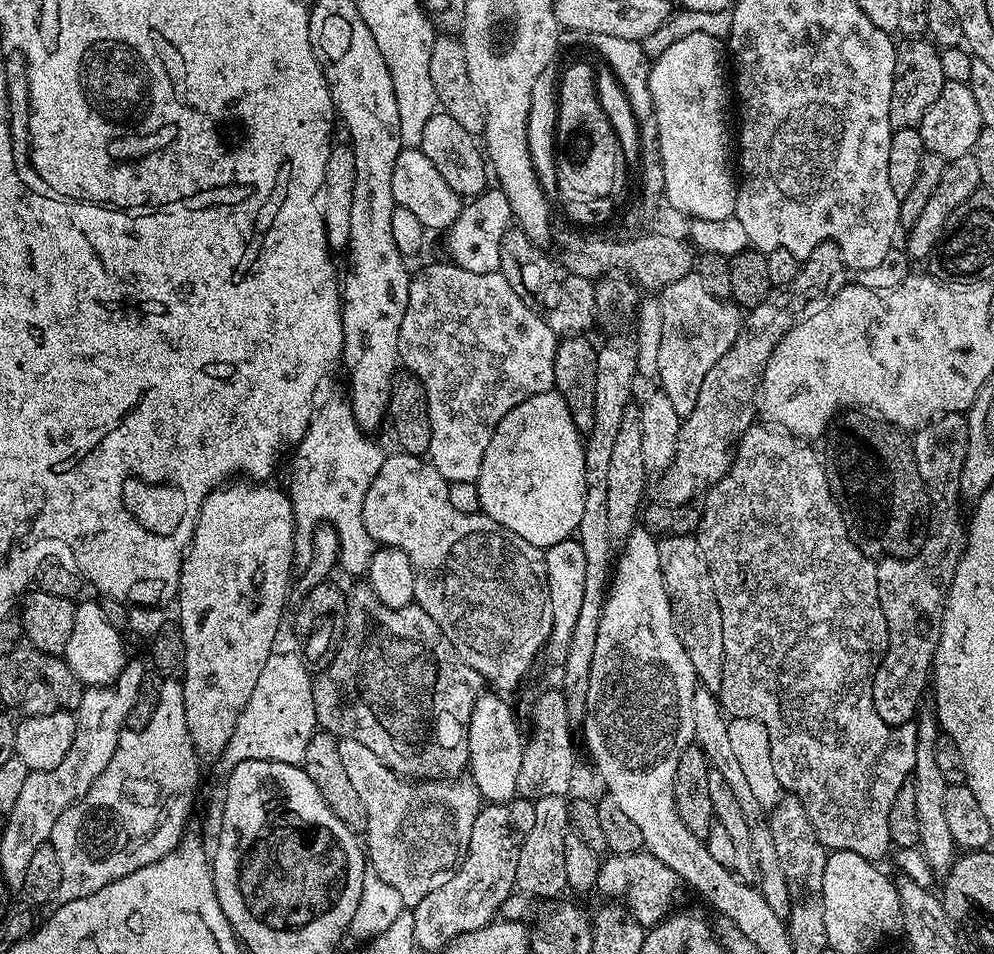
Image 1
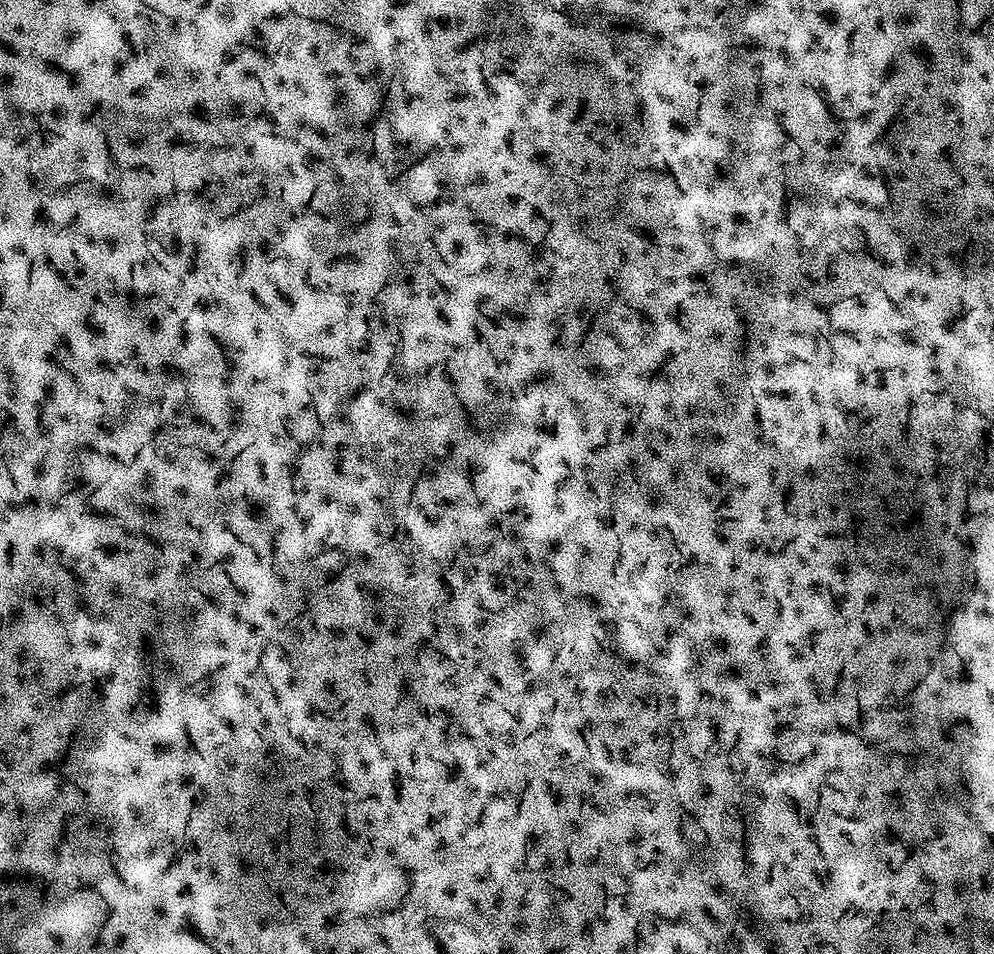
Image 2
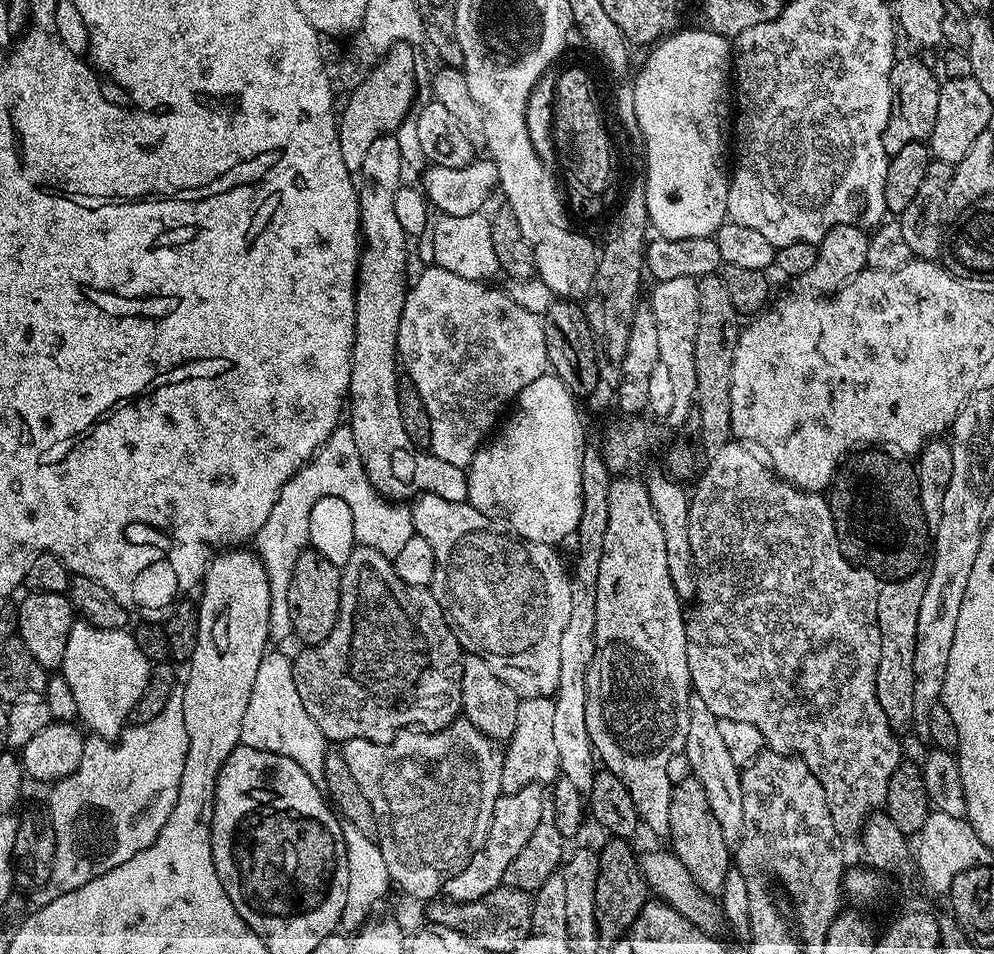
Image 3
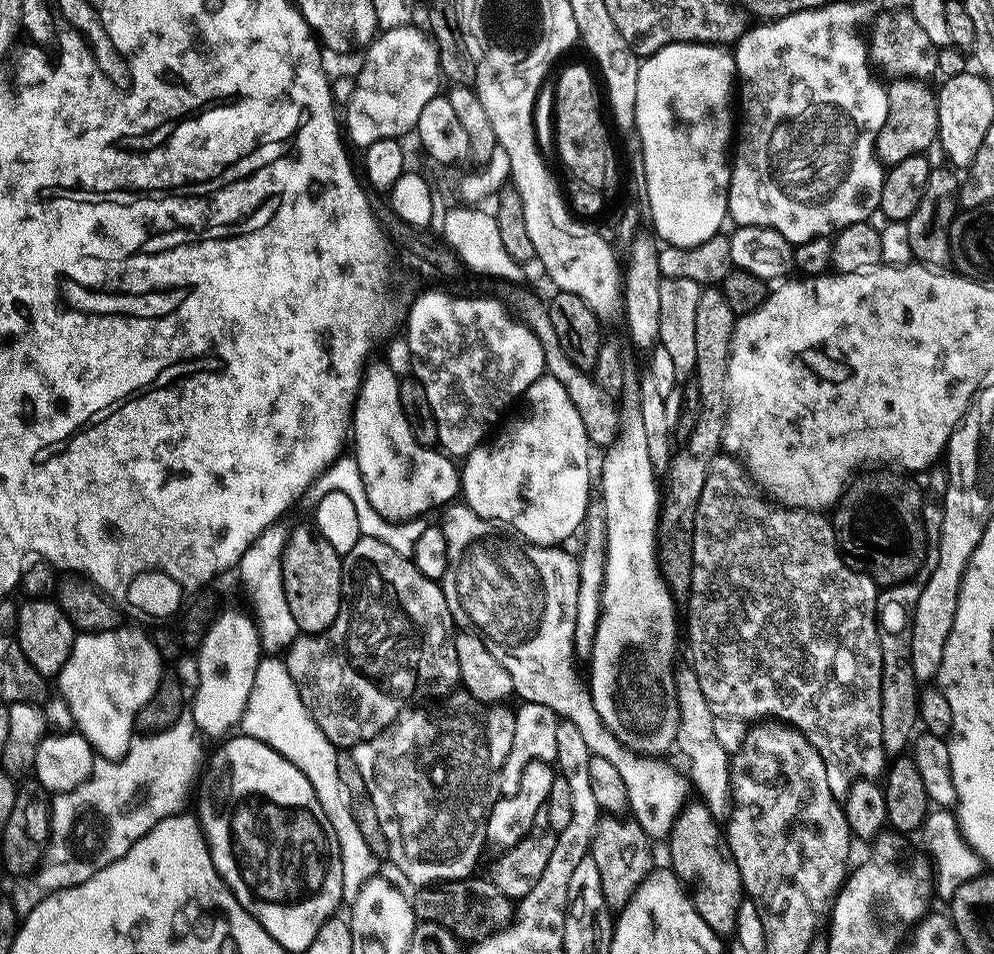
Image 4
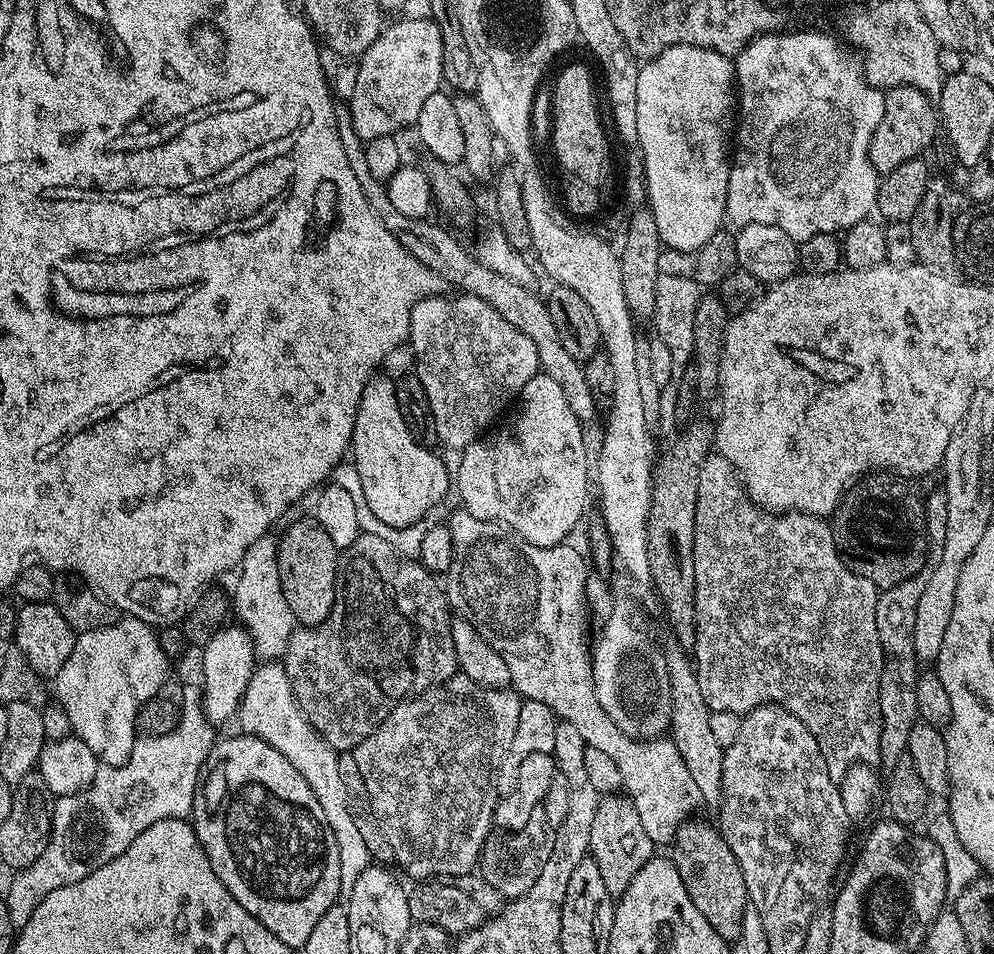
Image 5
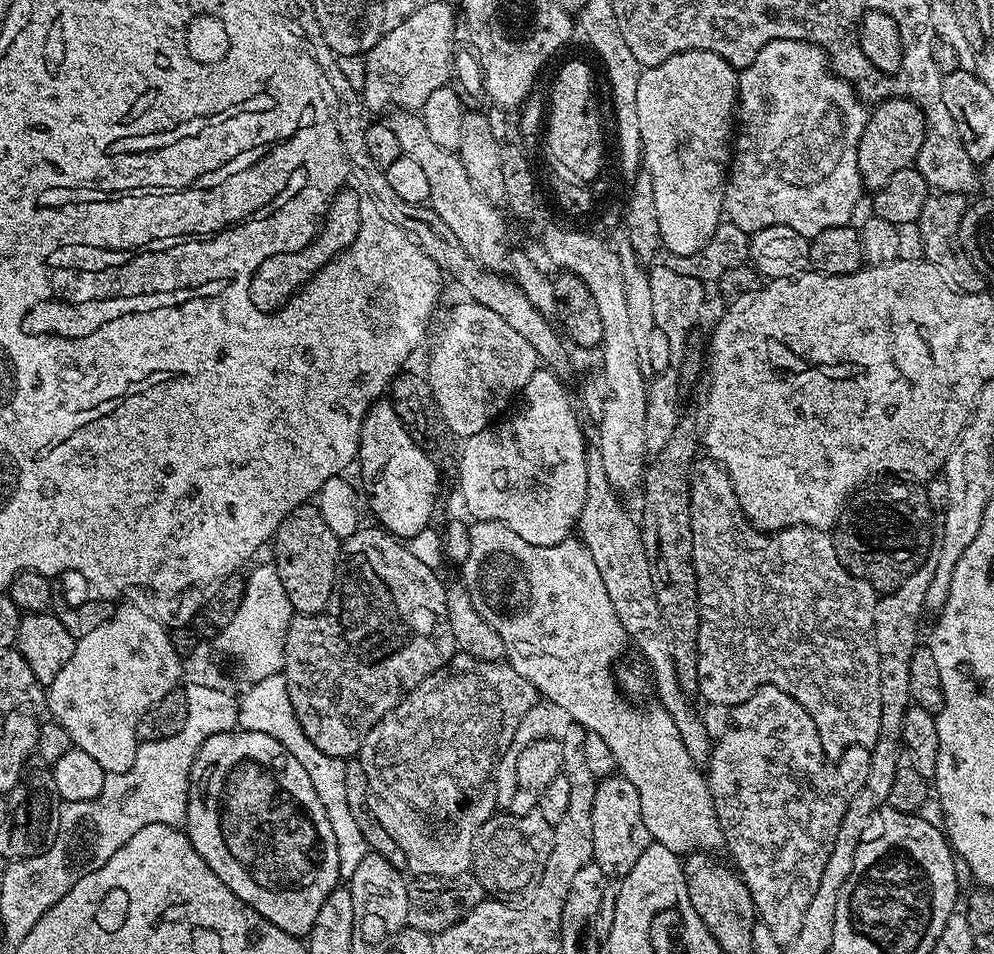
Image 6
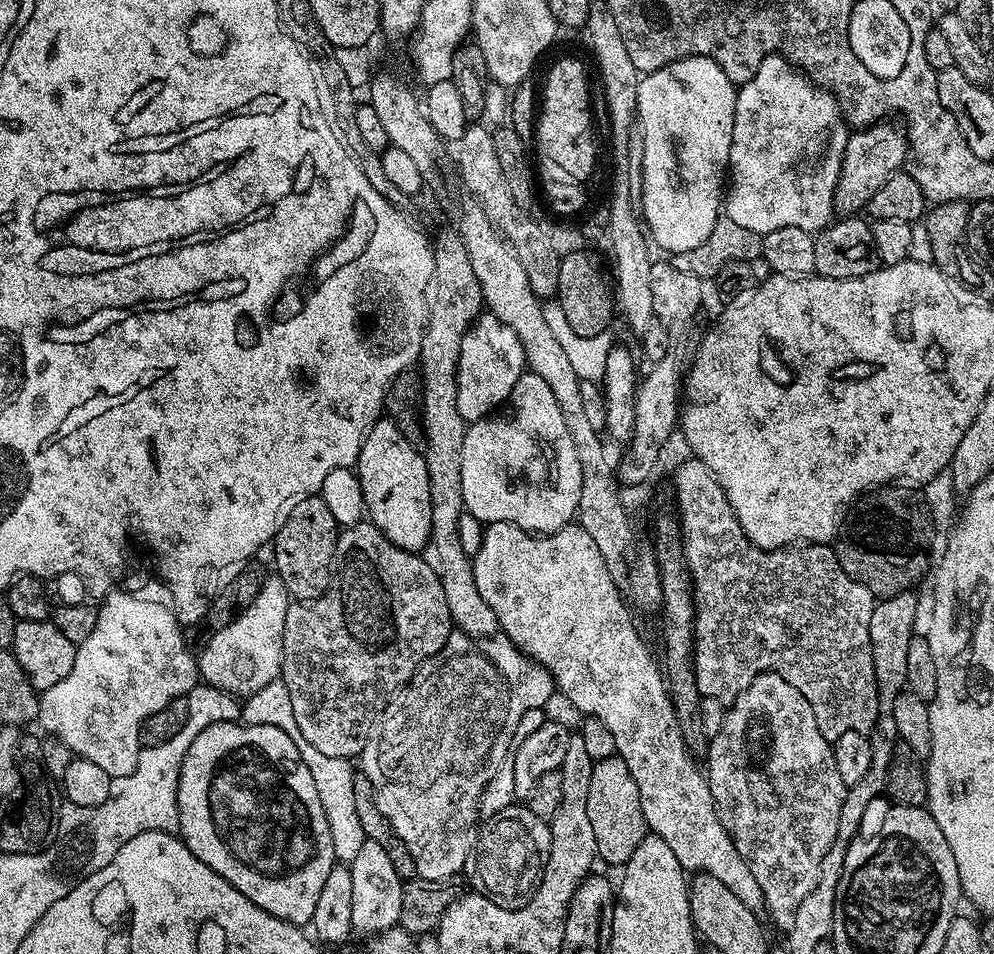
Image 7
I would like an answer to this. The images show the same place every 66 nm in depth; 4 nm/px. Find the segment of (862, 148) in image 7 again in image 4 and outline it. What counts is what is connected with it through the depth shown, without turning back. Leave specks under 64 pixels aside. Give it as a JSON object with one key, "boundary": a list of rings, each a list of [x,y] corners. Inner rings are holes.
{"boundary":[[[901,76],[887,85],[888,113],[882,130],[878,130],[876,156],[881,164],[891,166],[905,158],[927,153],[928,147],[937,143],[938,102],[934,88],[920,78]],[[892,83],[892,84],[891,84]]]}

